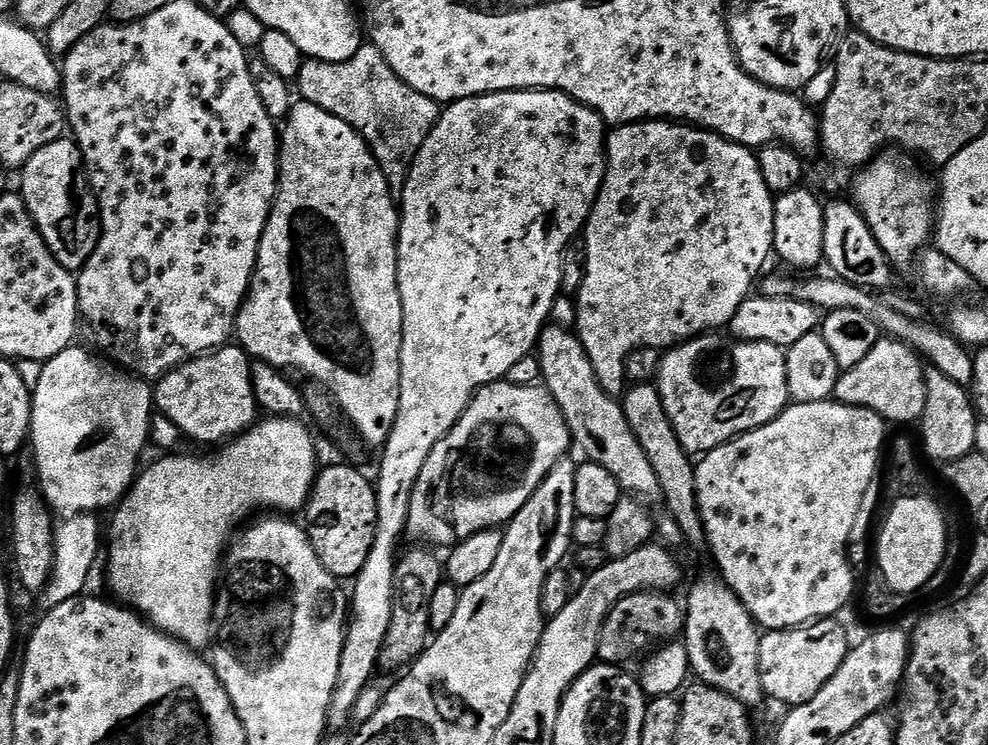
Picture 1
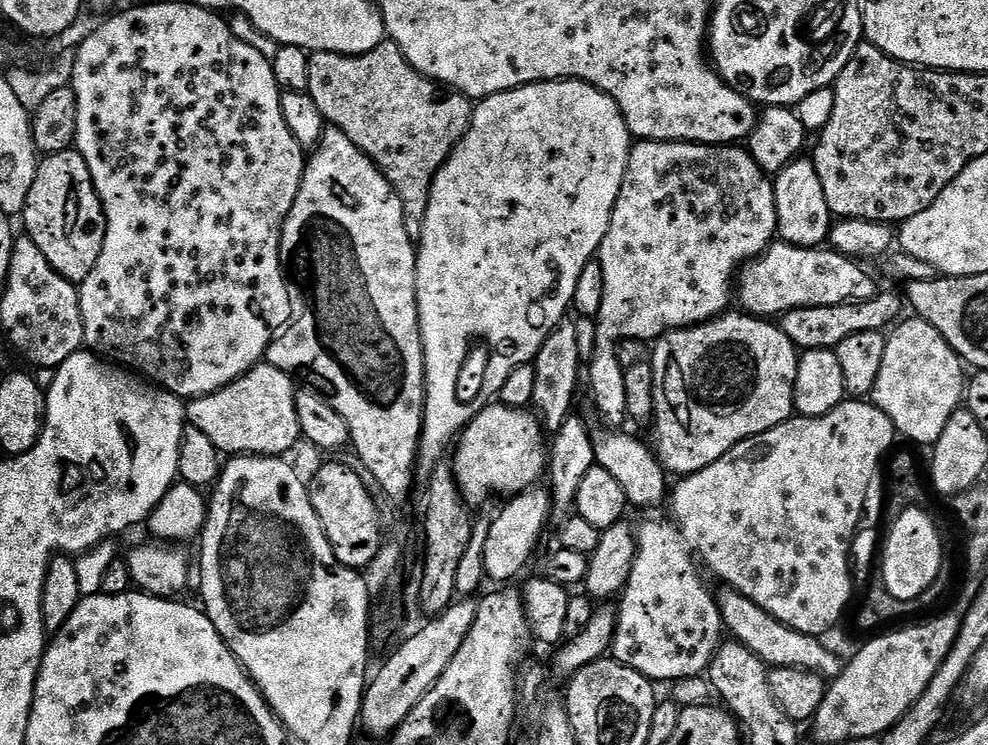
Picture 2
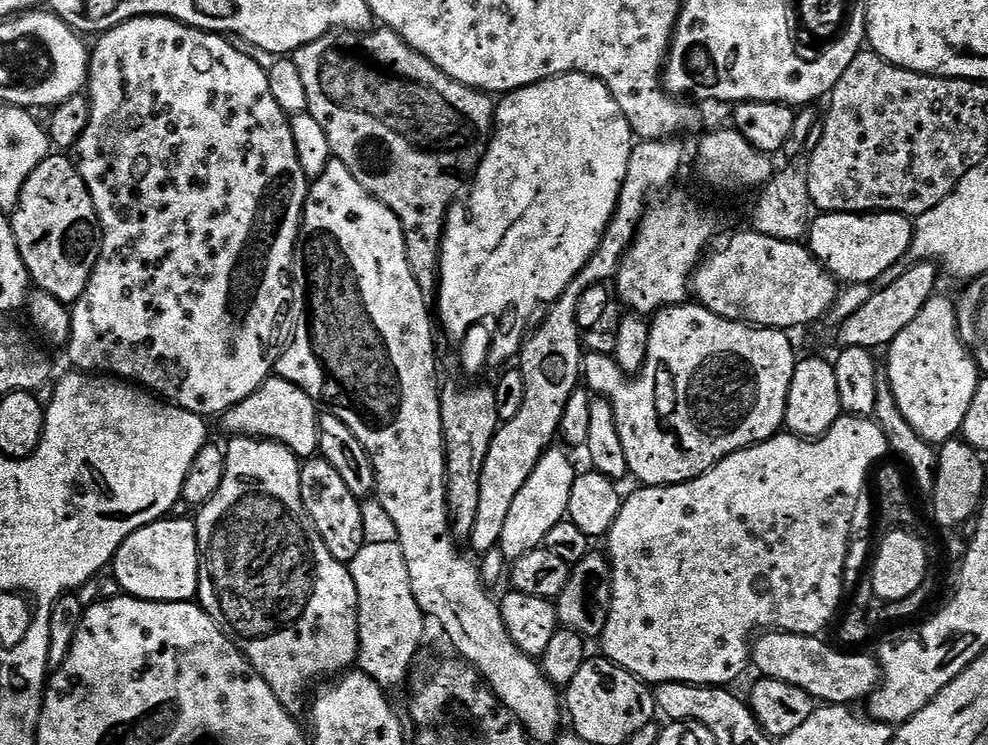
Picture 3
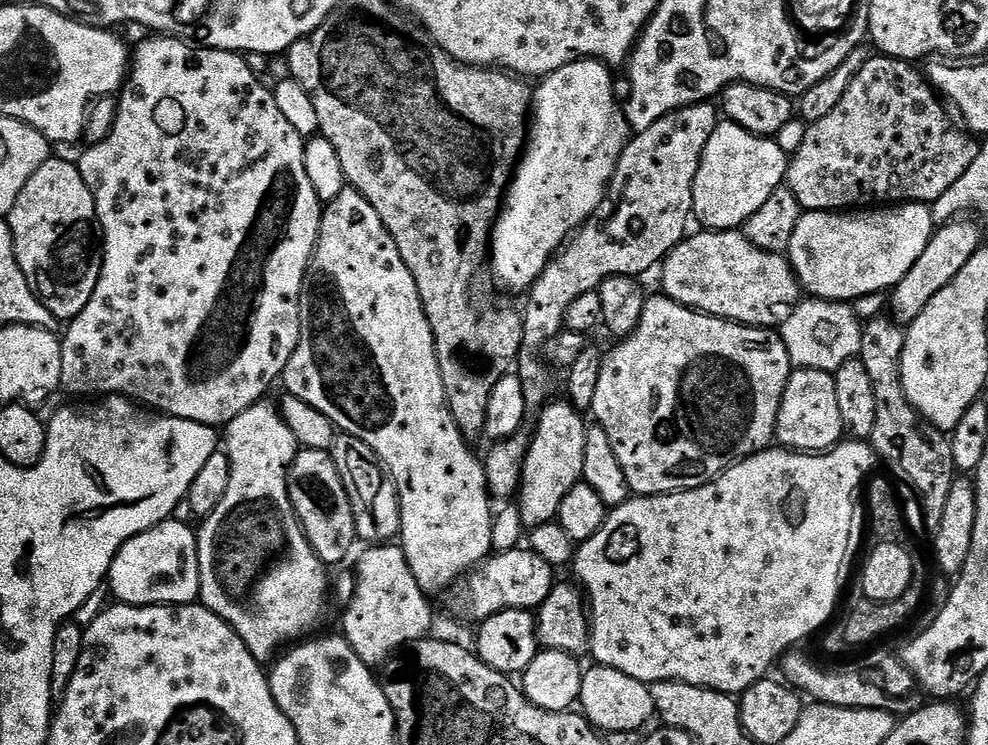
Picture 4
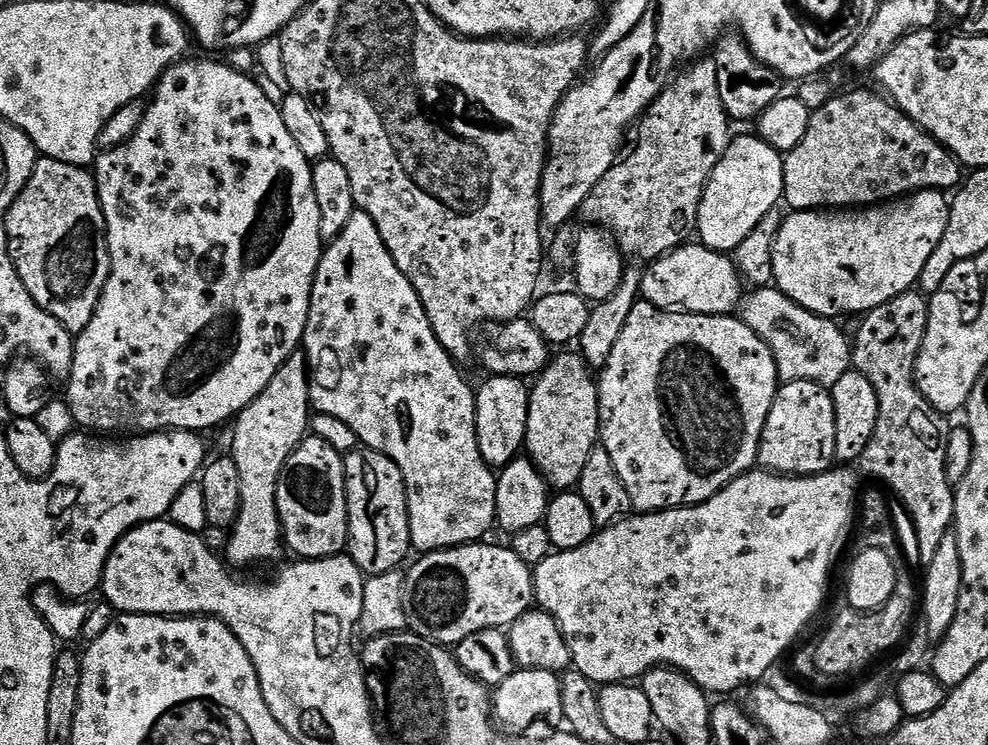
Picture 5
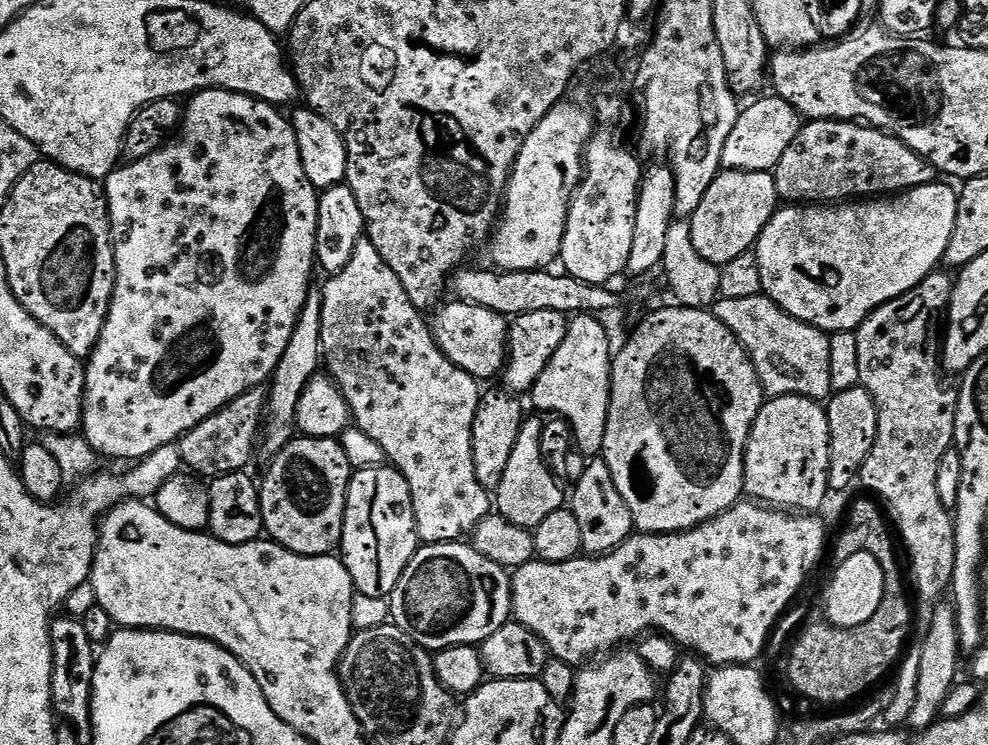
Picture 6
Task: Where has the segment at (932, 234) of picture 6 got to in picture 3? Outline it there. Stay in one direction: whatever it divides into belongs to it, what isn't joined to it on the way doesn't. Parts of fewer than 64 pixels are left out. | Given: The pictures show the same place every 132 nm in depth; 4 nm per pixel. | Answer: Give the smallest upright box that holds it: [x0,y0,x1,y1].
[806,212,913,285]

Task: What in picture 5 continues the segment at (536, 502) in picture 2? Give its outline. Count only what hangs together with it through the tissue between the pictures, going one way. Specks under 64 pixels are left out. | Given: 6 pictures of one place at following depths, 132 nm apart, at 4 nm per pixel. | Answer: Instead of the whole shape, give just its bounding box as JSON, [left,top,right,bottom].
[524,352,600,490]

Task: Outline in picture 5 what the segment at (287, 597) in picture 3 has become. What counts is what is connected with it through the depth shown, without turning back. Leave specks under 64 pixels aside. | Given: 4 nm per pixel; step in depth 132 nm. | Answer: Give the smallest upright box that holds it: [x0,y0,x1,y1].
[228,351,310,569]

